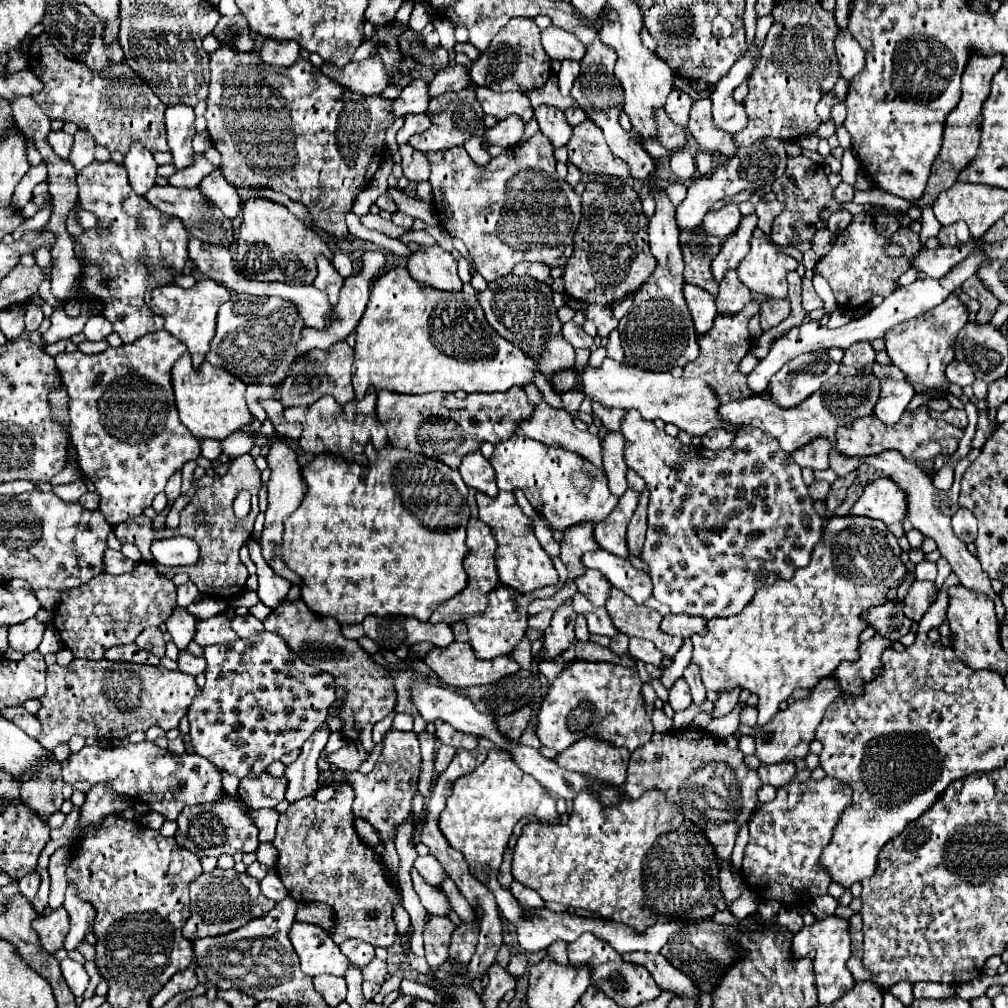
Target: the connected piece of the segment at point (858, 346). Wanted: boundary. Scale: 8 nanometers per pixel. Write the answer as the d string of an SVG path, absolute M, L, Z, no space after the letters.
M855 343L845 351L841 365L857 367L857 369L871 369L875 365L875 351L869 343Z

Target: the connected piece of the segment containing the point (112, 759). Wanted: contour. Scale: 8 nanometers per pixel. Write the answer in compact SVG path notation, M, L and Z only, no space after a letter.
M151 741L111 749L103 749L99 745L85 745L81 751L71 753L61 765L63 781L71 783L73 789L87 793L95 783L107 781L117 793L125 793L135 801L147 803L153 811L161 813L169 821L175 821L181 809L187 805L219 803L223 797L221 773L215 767L209 767L205 759L191 753L173 755Z

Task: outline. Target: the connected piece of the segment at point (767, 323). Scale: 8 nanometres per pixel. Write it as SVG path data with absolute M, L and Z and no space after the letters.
M765 299L761 303L761 329L767 331L781 321L787 319L789 315L789 301L787 299Z

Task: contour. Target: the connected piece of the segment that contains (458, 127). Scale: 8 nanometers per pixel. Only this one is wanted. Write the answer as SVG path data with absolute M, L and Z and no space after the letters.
M461 89L461 91L449 91L449 93L443 93L439 97L433 97L429 101L429 109L427 109L429 117L431 117L431 129L421 133L421 135L413 135L409 139L409 145L415 147L417 151L445 151L445 149L451 149L451 147L457 147L457 145L463 145L469 137L473 135L481 135L485 133L485 125L483 125L483 111L481 111L481 105L477 103L475 99L475 93L473 89Z

